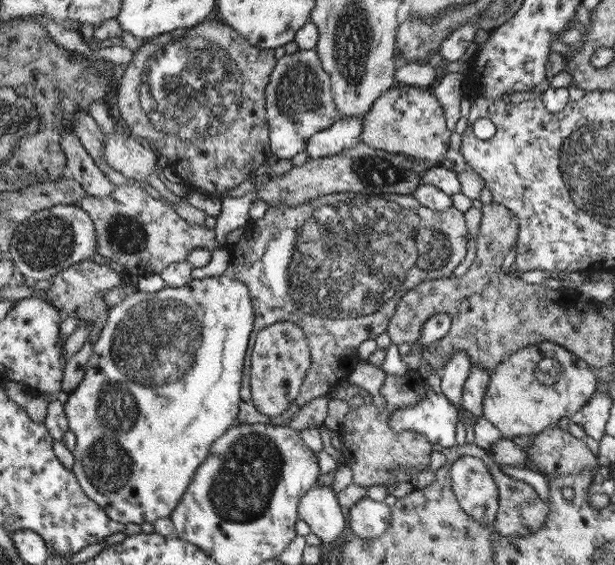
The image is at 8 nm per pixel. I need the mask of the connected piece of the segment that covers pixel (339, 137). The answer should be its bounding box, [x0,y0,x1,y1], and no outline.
[303,116,364,159]

